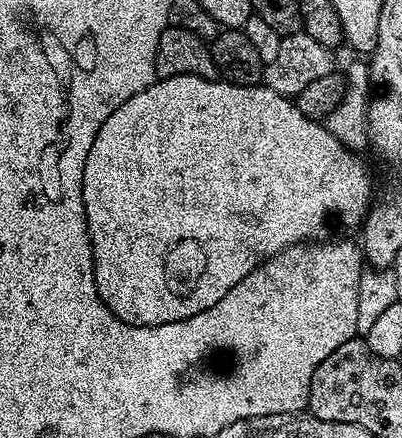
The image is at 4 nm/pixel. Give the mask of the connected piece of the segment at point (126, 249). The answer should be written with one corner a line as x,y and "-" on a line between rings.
172,75
171,77
155,80
154,84
149,85
144,91
132,95
132,99
120,103
120,107
116,107
116,111
112,111
112,115
108,115
108,119
104,119
100,131
96,131
96,139
92,139
92,151
88,151
88,159
84,163
82,198
84,199
84,211
86,212
86,226
90,232
90,242
94,248
94,274
96,275
96,291
100,295
100,299
125,325
176,323
177,321
186,321
188,318
196,316
200,311
208,311
208,307
216,307
216,303
220,303
220,299
224,299
224,295
228,295
228,291
232,291
232,287
236,287
236,283
240,283
240,279
244,279
244,275
251,273
266,258
274,257
277,253
283,253
285,249
291,249
294,245
303,244
307,239
325,238
329,234
326,232
329,231
330,225
343,225
346,229
354,230
361,226
372,204
370,173
366,170
366,165
361,161
362,159
359,154
354,153
351,149
346,149
344,143
340,143
340,139
336,139
327,131
322,121
308,119
298,110
297,104
291,98
267,89
265,84
233,85
231,81
221,79
209,81
196,75

